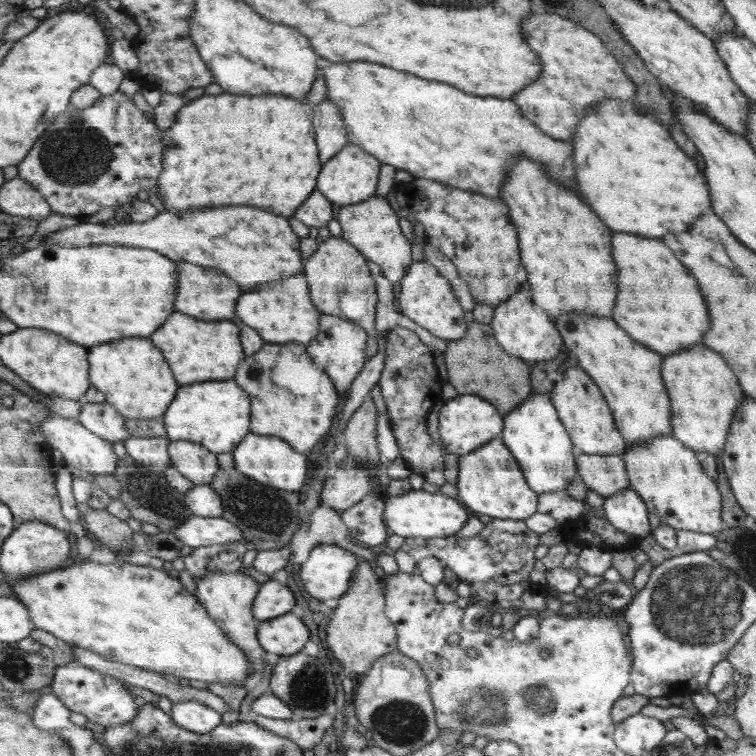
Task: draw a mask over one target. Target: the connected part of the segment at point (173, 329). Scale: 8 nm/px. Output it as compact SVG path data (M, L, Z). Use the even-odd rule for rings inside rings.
M177 310L152 339L166 350L166 358L174 366L178 382L184 385L232 379L236 368L240 368L238 364L245 360L244 350L240 348L241 323L238 321L203 321Z

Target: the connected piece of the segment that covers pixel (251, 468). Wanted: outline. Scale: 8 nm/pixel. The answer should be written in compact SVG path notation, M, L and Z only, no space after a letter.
M249 434L231 453L235 468L254 480L285 491L304 488L302 484L304 484L306 472L308 472L306 470L306 456L304 453L296 452L285 439L270 435Z

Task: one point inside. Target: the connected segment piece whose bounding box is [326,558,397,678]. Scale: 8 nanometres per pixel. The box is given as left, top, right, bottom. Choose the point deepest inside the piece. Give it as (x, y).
(358, 633)

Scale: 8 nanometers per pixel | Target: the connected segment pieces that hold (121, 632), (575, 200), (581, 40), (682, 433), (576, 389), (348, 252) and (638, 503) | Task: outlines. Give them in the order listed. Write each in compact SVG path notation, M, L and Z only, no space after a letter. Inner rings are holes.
M73 561L64 569L48 574L30 575L12 584L13 596L29 607L38 629L44 629L72 646L94 650L112 660L140 666L162 675L174 675L180 679L196 680L224 686L249 688L250 658L206 611L201 599L188 592L180 579L158 568L124 562L102 564Z
M518 158L514 162L514 170L510 170L510 178L506 178L506 190L502 190L502 200L510 206L510 218L514 218L514 226L522 230L521 263L528 272L528 285L532 288L533 301L544 309L552 318L558 318L566 313L586 313L598 317L613 317L614 300L617 302L616 266L612 260L610 228L596 218L596 214L580 202L580 198L552 182L544 166L540 162Z
M530 12L526 18L526 38L530 46L538 50L538 58L546 62L542 78L532 81L526 90L522 89L512 99L521 114L530 119L549 138L568 142L576 134L578 122L584 110L600 101L620 99L632 101L637 96L637 86L625 73L621 63L609 53L608 47L593 31L586 30L581 24L559 14ZM534 14L534 16L532 16Z
M702 344L694 345L690 350L682 349L664 358L662 375L672 404L671 435L692 450L715 456L721 454L736 417L736 406L742 398L742 390L732 370L716 352Z
M570 367L562 375L562 380L554 382L549 392L553 405L558 406L557 414L562 414L565 429L572 436L577 452L595 455L620 455L625 452L628 442L616 429L611 409L601 394L601 389L582 367Z
M329 237L320 240L316 252L305 260L305 270L303 271L305 278L309 280L310 294L312 295L314 306L318 310L322 310L322 314L331 314L334 316L344 317L340 310L340 300L344 294L368 294L370 298L370 318L362 318L359 324L365 327L367 331L374 330L377 318L377 289L376 280L369 268L369 261L353 245L342 237Z
M632 488L614 493L604 498L604 512L608 522L618 530L633 534L637 538L653 536L653 526L649 522L648 504Z

